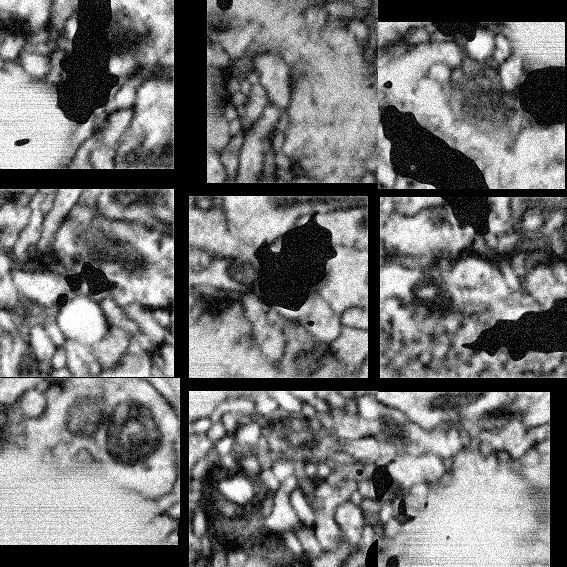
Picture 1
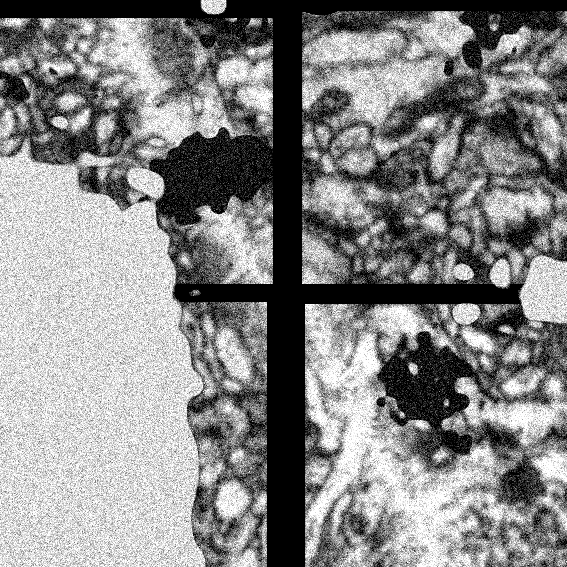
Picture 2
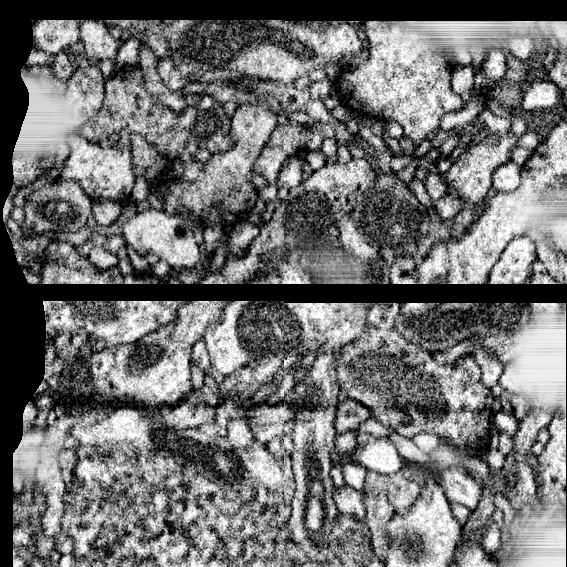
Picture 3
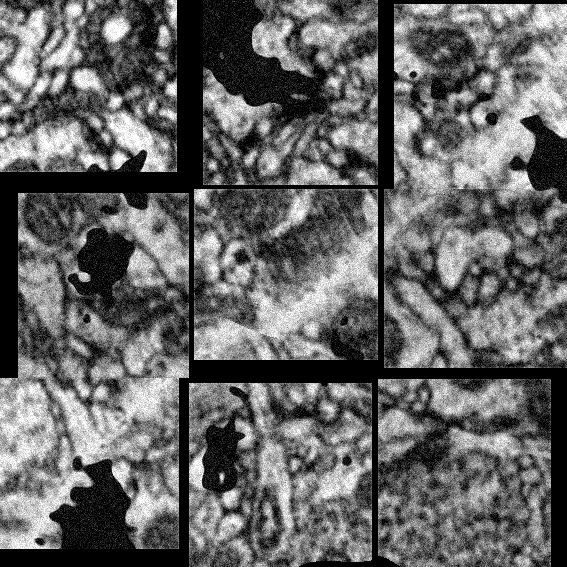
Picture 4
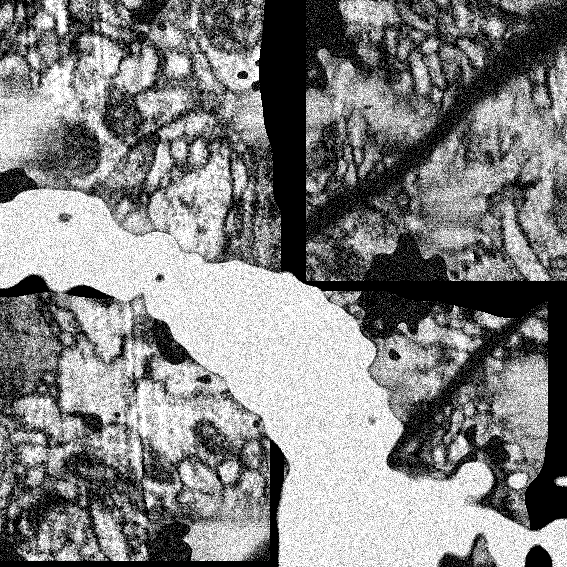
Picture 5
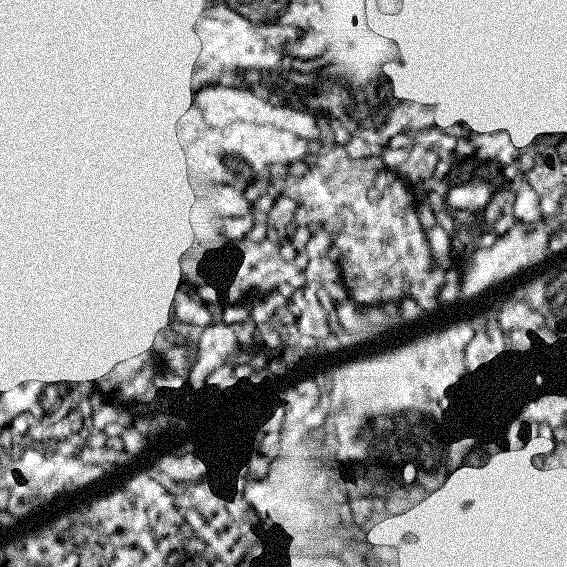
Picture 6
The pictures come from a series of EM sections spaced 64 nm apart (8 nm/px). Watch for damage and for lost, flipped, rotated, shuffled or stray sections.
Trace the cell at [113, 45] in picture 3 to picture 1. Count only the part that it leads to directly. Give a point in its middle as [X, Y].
[193, 258]

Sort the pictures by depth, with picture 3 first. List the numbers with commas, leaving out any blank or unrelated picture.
3, 4, 1, 2, 5, 6

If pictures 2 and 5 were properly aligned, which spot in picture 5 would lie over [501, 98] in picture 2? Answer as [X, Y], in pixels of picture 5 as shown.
[44, 471]

